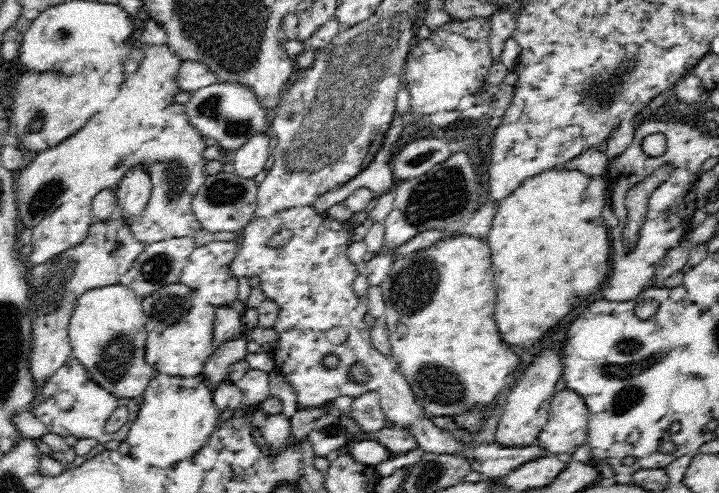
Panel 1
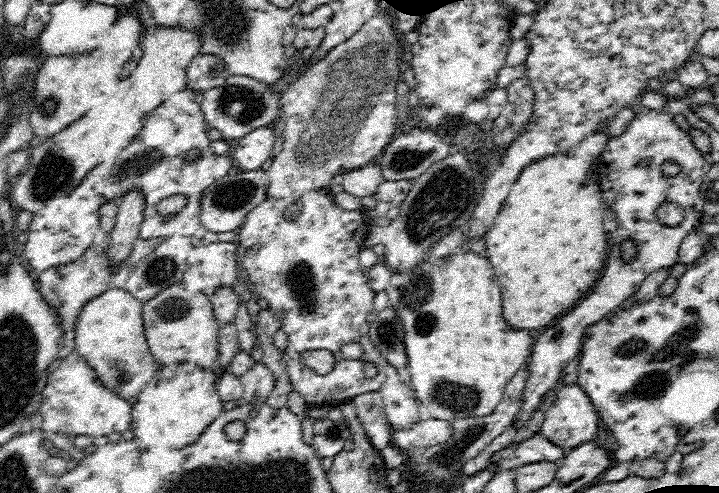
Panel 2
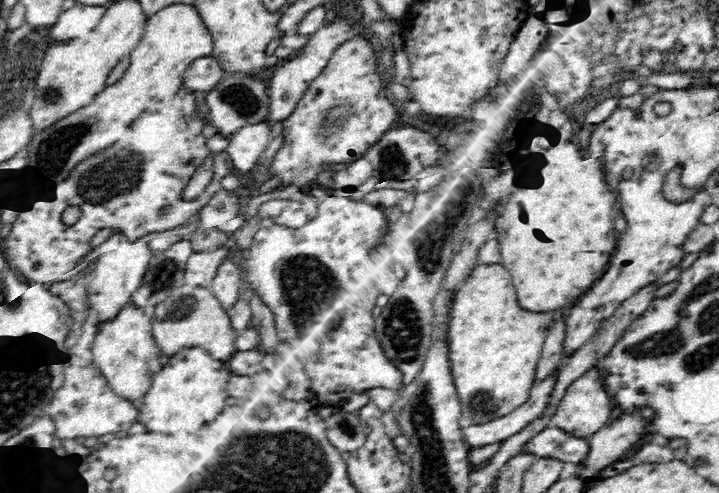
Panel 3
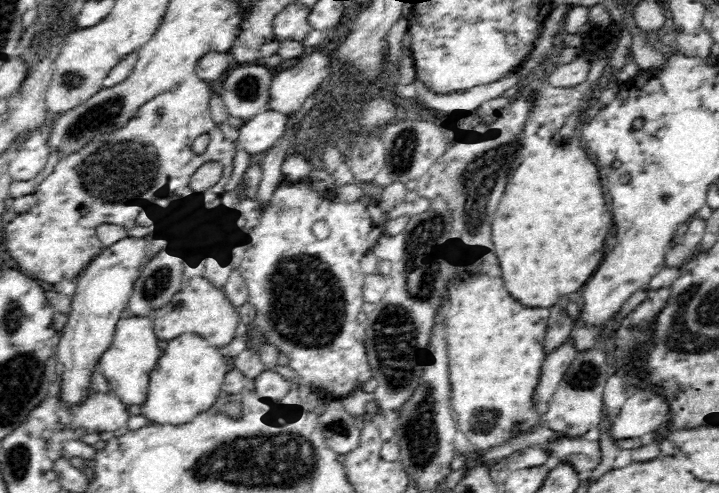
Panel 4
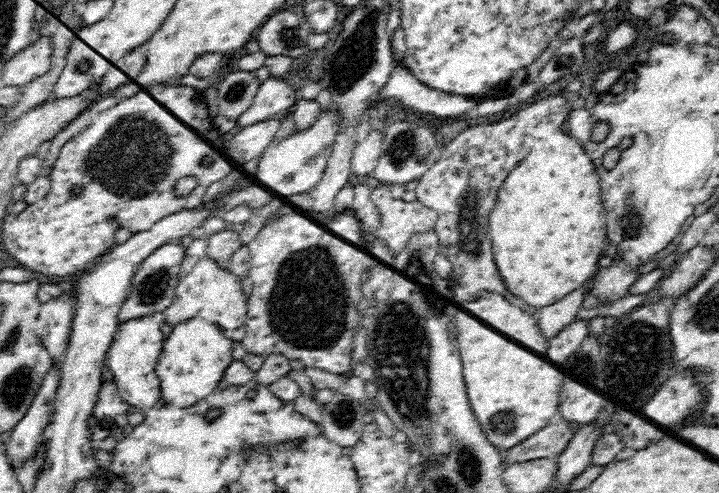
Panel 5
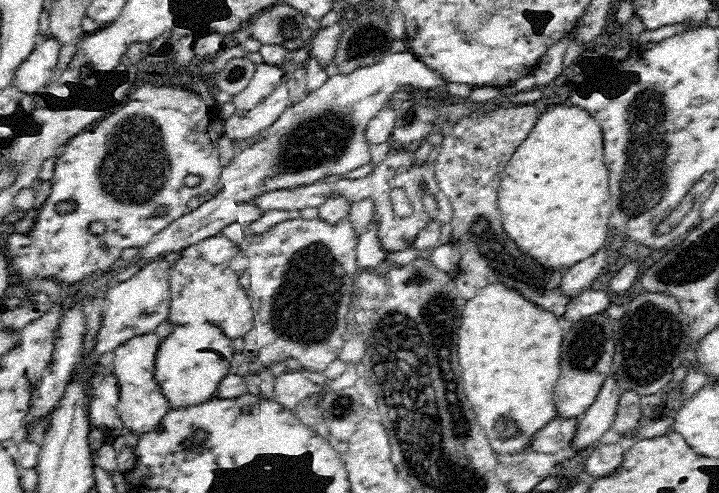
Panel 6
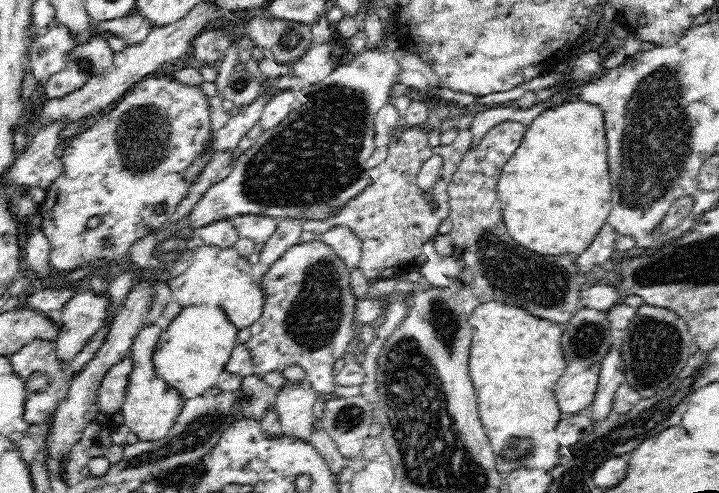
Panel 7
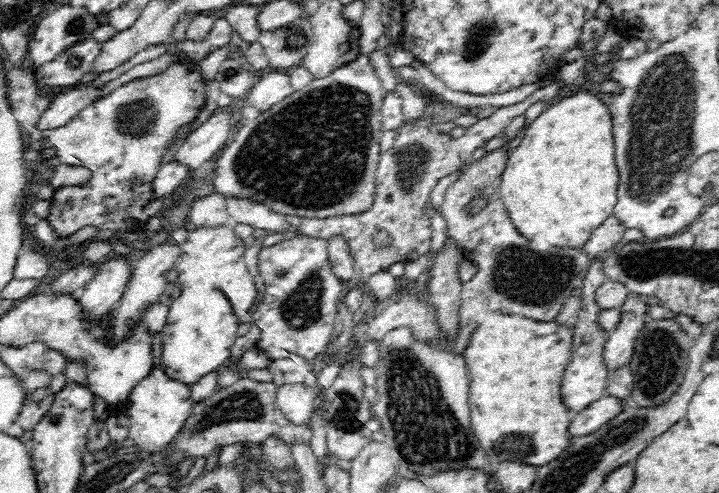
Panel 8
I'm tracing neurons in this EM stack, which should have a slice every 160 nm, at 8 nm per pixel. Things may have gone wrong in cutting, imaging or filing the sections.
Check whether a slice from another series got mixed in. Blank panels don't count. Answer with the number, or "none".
none

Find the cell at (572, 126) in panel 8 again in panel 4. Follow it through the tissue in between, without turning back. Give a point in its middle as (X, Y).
(550, 231)

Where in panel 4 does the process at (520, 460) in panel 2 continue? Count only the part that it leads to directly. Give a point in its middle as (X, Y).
(585, 456)

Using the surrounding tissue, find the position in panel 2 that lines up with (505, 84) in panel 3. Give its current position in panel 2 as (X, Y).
(513, 78)

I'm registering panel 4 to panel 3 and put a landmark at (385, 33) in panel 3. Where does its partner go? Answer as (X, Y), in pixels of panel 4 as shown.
(394, 29)

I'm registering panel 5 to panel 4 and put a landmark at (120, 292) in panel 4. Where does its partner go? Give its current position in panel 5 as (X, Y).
(124, 286)

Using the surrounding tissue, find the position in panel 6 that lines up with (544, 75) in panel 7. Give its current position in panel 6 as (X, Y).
(546, 71)

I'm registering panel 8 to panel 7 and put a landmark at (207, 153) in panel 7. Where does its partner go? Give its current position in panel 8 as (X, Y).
(198, 144)

